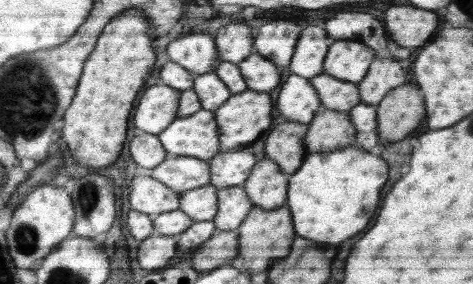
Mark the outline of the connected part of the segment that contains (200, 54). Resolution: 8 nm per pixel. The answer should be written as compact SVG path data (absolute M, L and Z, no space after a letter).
M201 31L181 36L167 46L169 59L195 76L214 72L222 62L213 35Z

